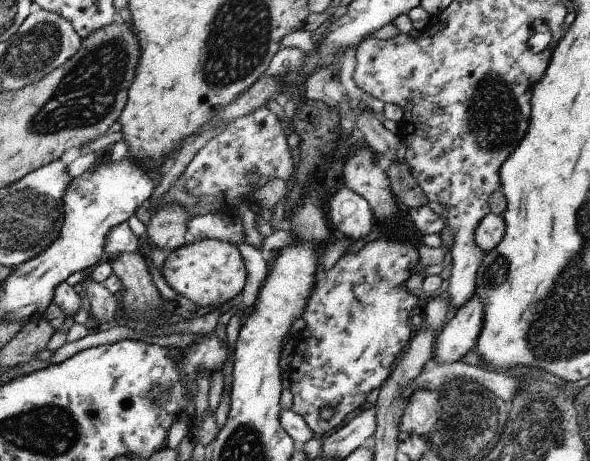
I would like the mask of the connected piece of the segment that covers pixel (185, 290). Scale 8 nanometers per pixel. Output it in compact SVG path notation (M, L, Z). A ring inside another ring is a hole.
M210 238L184 243L170 251L162 263L160 273L172 291L200 307L213 305L214 308L219 308L236 297L246 281L246 270L236 245Z

